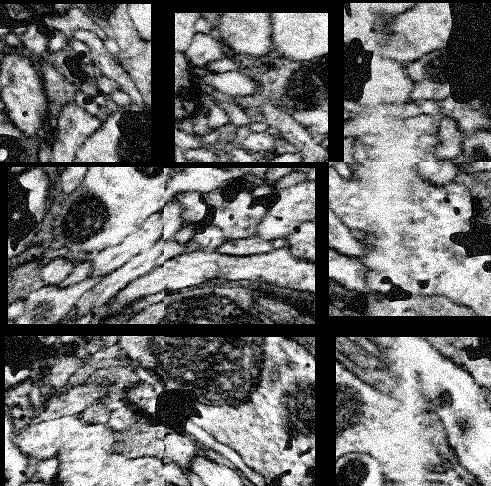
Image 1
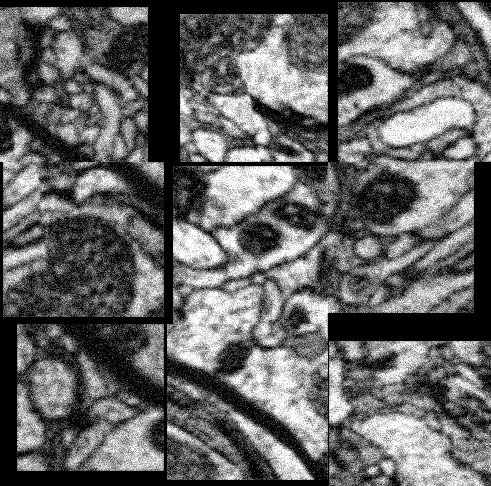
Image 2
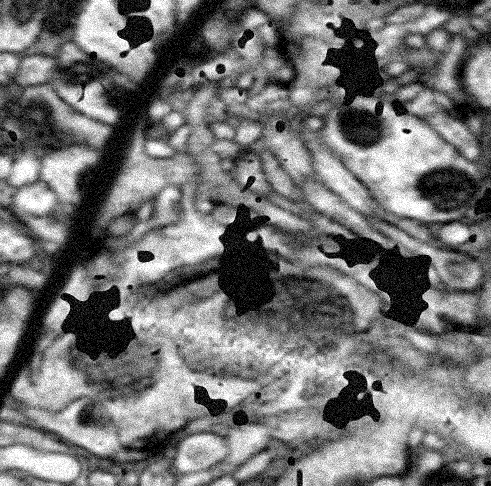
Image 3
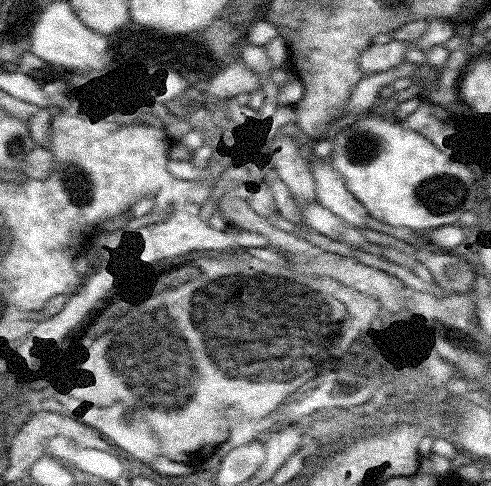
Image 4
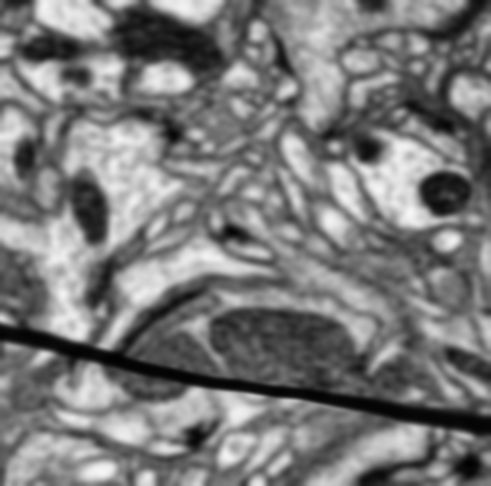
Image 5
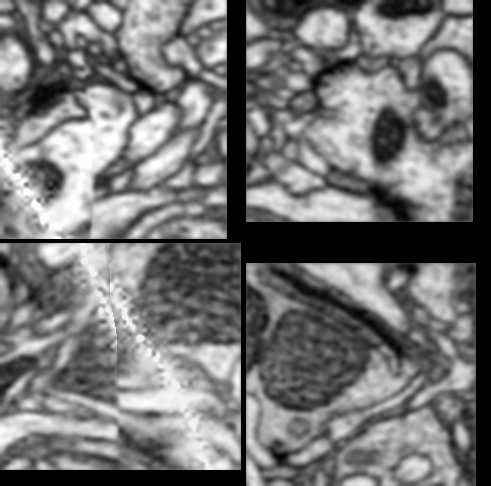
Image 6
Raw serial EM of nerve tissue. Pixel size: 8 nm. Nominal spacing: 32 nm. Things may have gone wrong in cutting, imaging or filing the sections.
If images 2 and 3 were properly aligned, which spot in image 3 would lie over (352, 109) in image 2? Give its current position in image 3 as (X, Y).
(95, 444)

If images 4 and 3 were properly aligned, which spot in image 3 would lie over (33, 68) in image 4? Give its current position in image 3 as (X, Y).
(75, 61)

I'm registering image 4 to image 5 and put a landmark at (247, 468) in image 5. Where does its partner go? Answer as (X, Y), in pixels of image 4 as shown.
(251, 483)

